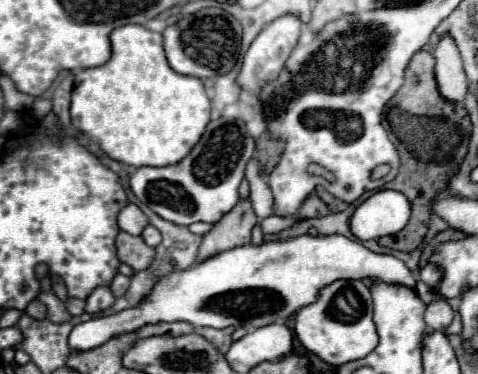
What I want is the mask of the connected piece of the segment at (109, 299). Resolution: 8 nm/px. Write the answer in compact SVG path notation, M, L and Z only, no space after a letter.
M97 287L97 289L87 297L87 307L85 307L85 311L87 311L89 315L93 315L93 313L99 313L99 311L109 309L113 303L115 303L115 297L111 295L111 289L109 289L109 287Z

